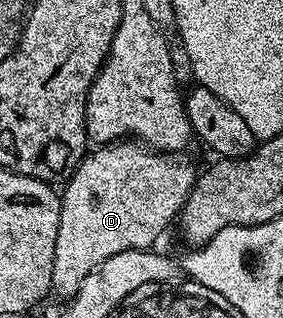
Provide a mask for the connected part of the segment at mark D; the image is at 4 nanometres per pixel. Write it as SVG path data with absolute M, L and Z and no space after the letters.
M138 141L99 145L84 155L79 168L66 180L67 188L61 191L61 217L51 270L54 294L73 296L81 289L81 281L109 257L133 249L146 251L158 244L159 234L178 220L195 184L197 170L187 157Z

